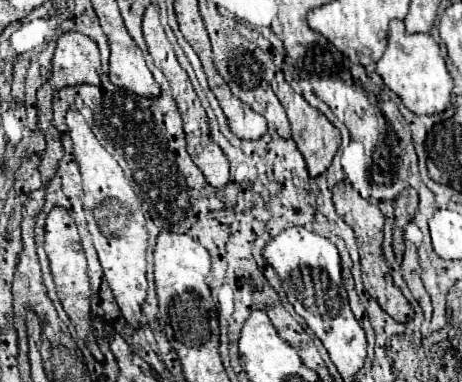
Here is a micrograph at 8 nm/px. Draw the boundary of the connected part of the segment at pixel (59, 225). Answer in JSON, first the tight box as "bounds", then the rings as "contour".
{"bounds":[44,207,104,361],"contour":[[[54,207],[46,219],[46,235],[44,235],[44,247],[46,247],[46,255],[50,259],[50,269],[54,275],[54,283],[56,283],[56,291],[58,297],[62,301],[64,311],[68,313],[68,317],[72,319],[80,339],[86,341],[88,351],[96,357],[96,361],[104,361],[102,351],[96,345],[94,333],[92,333],[92,325],[90,325],[90,281],[88,281],[88,267],[86,267],[86,257],[80,245],[80,235],[78,229],[74,225],[74,219],[70,217],[70,213],[66,209]]]}

